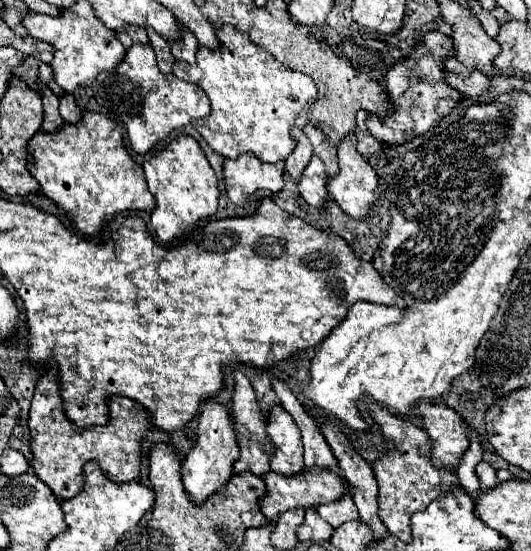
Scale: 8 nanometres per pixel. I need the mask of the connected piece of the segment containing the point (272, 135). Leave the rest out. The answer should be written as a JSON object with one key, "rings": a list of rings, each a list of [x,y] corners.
{"rings":[[[219,28],[217,36],[223,44],[221,48],[199,48],[197,64],[175,62],[173,66],[177,78],[201,86],[211,100],[211,114],[195,120],[193,128],[223,158],[235,160],[245,152],[253,152],[259,160],[269,164],[285,160],[297,144],[291,134],[295,118],[311,100],[317,100],[315,82],[279,64],[269,52],[261,50],[247,34],[235,28]]]}

